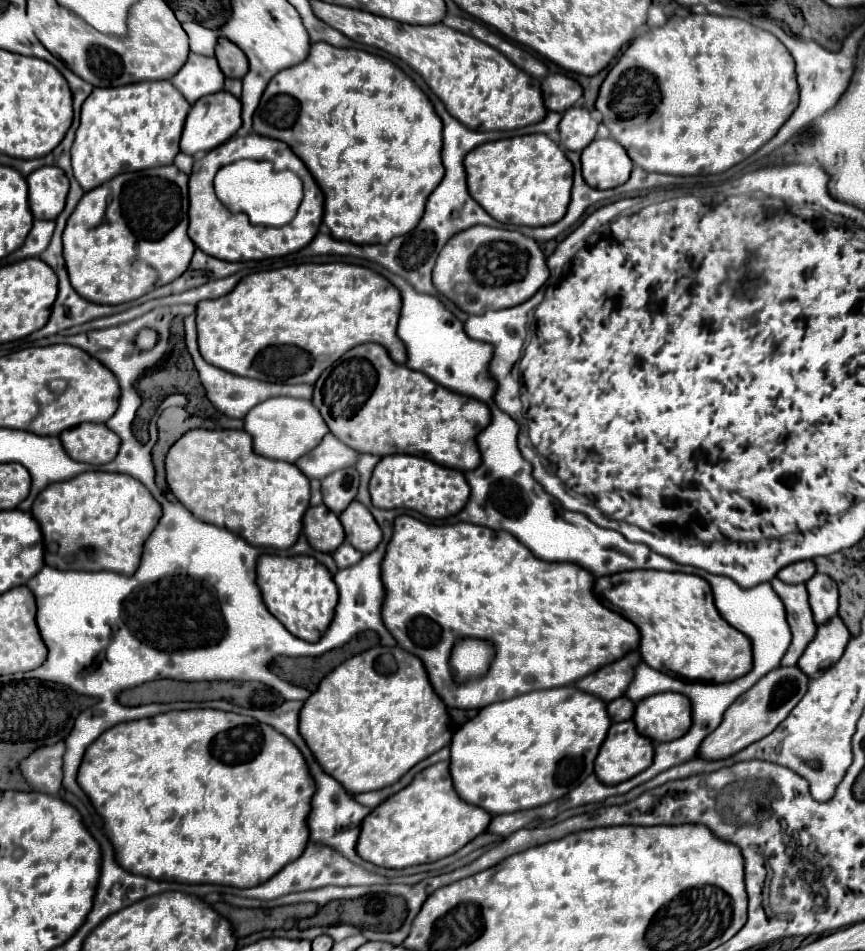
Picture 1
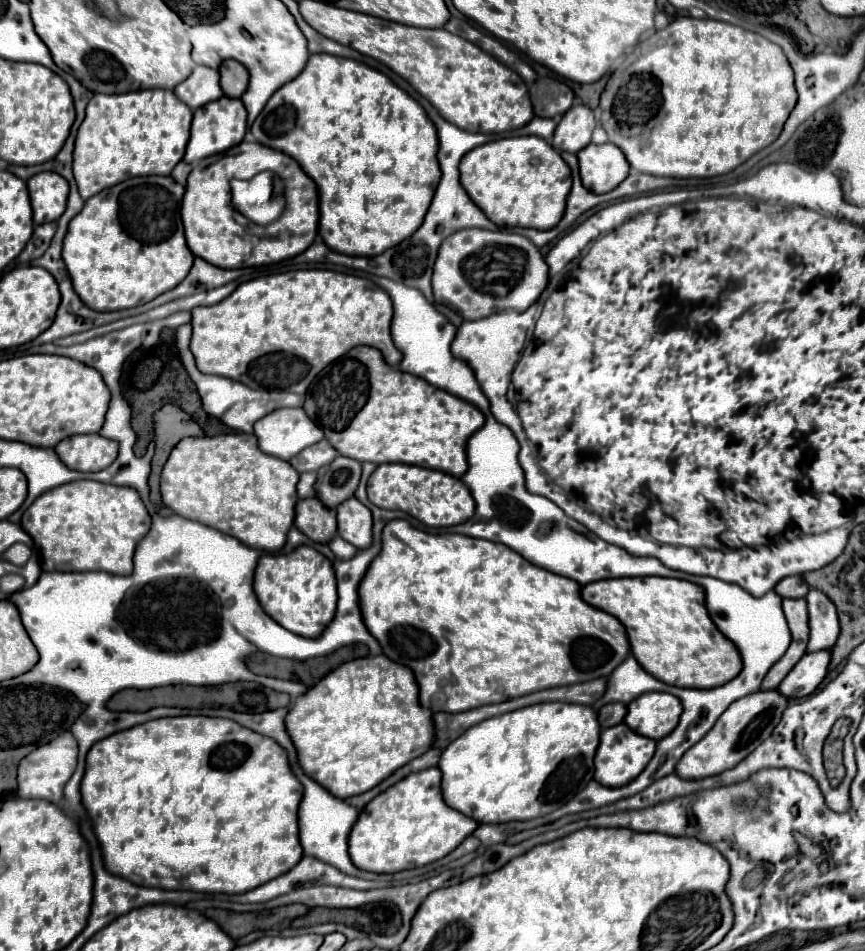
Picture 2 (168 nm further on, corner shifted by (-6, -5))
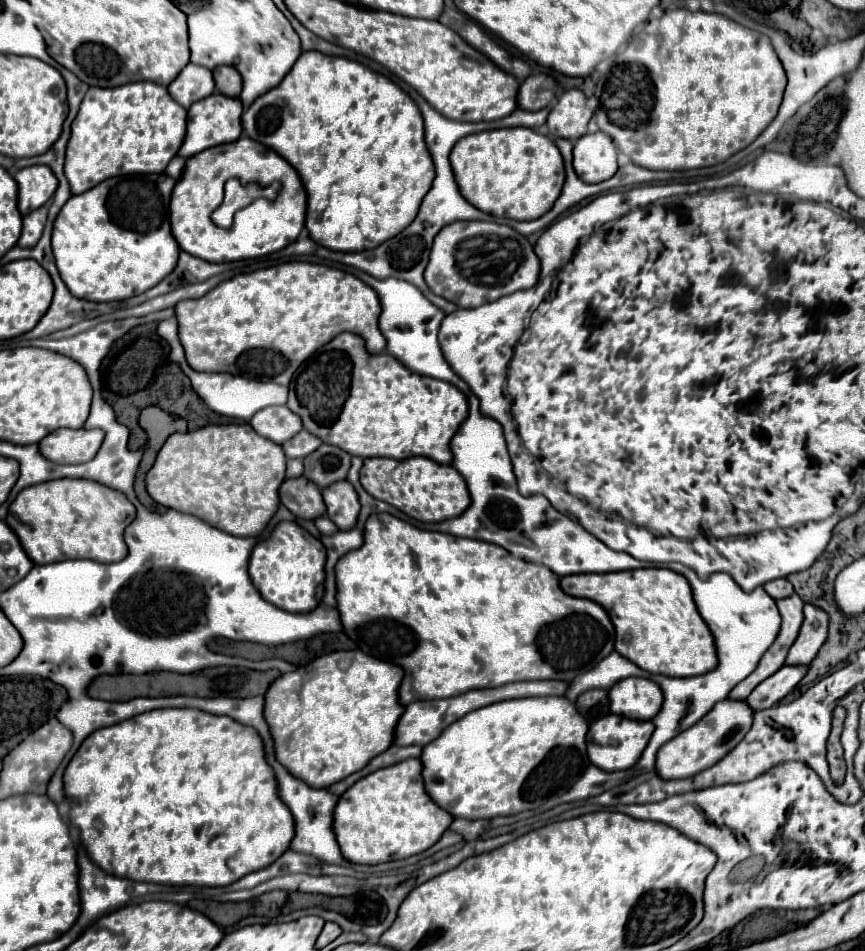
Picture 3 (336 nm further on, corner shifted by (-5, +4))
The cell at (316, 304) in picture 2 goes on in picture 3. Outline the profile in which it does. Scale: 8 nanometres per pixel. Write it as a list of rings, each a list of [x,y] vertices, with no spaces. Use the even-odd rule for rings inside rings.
[[[290,261],[268,269],[238,274],[228,281],[218,283],[200,299],[180,301],[174,311],[178,319],[178,337],[184,347],[186,361],[194,371],[224,371],[254,381],[268,381],[284,375],[286,371],[286,387],[290,385],[296,369],[314,351],[318,351],[322,343],[328,343],[338,333],[350,331],[360,335],[366,341],[366,349],[370,353],[378,353],[386,347],[386,339],[378,329],[378,295],[354,275],[346,275],[338,269],[316,263]]]

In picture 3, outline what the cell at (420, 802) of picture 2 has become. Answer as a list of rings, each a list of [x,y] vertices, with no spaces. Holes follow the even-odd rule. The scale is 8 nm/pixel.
[[[406,759],[406,761],[400,761],[396,765],[378,769],[362,777],[360,781],[356,781],[350,789],[346,789],[340,795],[334,807],[334,835],[340,845],[342,857],[346,861],[362,863],[362,865],[376,865],[376,863],[386,863],[392,859],[404,859],[404,857],[422,853],[424,849],[432,847],[442,837],[442,833],[452,823],[452,815],[432,803],[432,799],[424,791],[420,773],[422,773],[420,761]]]

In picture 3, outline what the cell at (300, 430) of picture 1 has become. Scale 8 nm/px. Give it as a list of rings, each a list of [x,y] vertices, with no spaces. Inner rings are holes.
[[[266,407],[250,419],[250,425],[266,439],[274,443],[284,443],[286,439],[294,437],[298,431],[302,431],[302,421],[290,413],[286,407]]]

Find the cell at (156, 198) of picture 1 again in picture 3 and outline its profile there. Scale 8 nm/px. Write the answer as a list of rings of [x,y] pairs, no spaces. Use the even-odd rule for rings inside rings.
[[[168,175],[112,177],[94,189],[74,195],[62,207],[52,229],[52,253],[68,291],[86,301],[122,301],[158,285],[178,261],[180,249],[170,233],[168,201],[176,181]]]

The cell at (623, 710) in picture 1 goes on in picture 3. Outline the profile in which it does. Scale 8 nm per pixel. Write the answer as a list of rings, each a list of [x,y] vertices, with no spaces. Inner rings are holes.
[[[590,689],[590,691],[582,693],[576,699],[576,709],[588,723],[592,723],[594,719],[600,719],[602,715],[608,715],[610,707],[608,707],[608,699],[606,699],[606,691]]]

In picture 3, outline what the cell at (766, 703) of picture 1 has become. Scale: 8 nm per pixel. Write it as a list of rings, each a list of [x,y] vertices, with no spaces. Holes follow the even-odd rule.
[[[720,701],[712,711],[708,711],[696,725],[682,731],[674,739],[670,739],[666,745],[660,747],[656,753],[656,773],[662,779],[680,779],[696,775],[698,771],[704,771],[706,767],[714,765],[718,759],[722,759],[726,753],[730,753],[740,739],[746,735],[752,723],[752,711],[746,707],[746,701]]]

